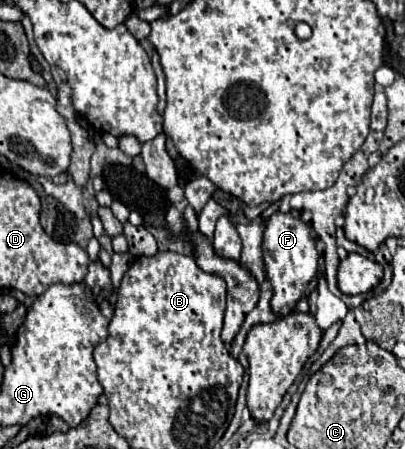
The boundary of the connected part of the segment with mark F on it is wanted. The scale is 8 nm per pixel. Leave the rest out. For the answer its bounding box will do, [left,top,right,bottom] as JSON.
[263,213,319,315]

